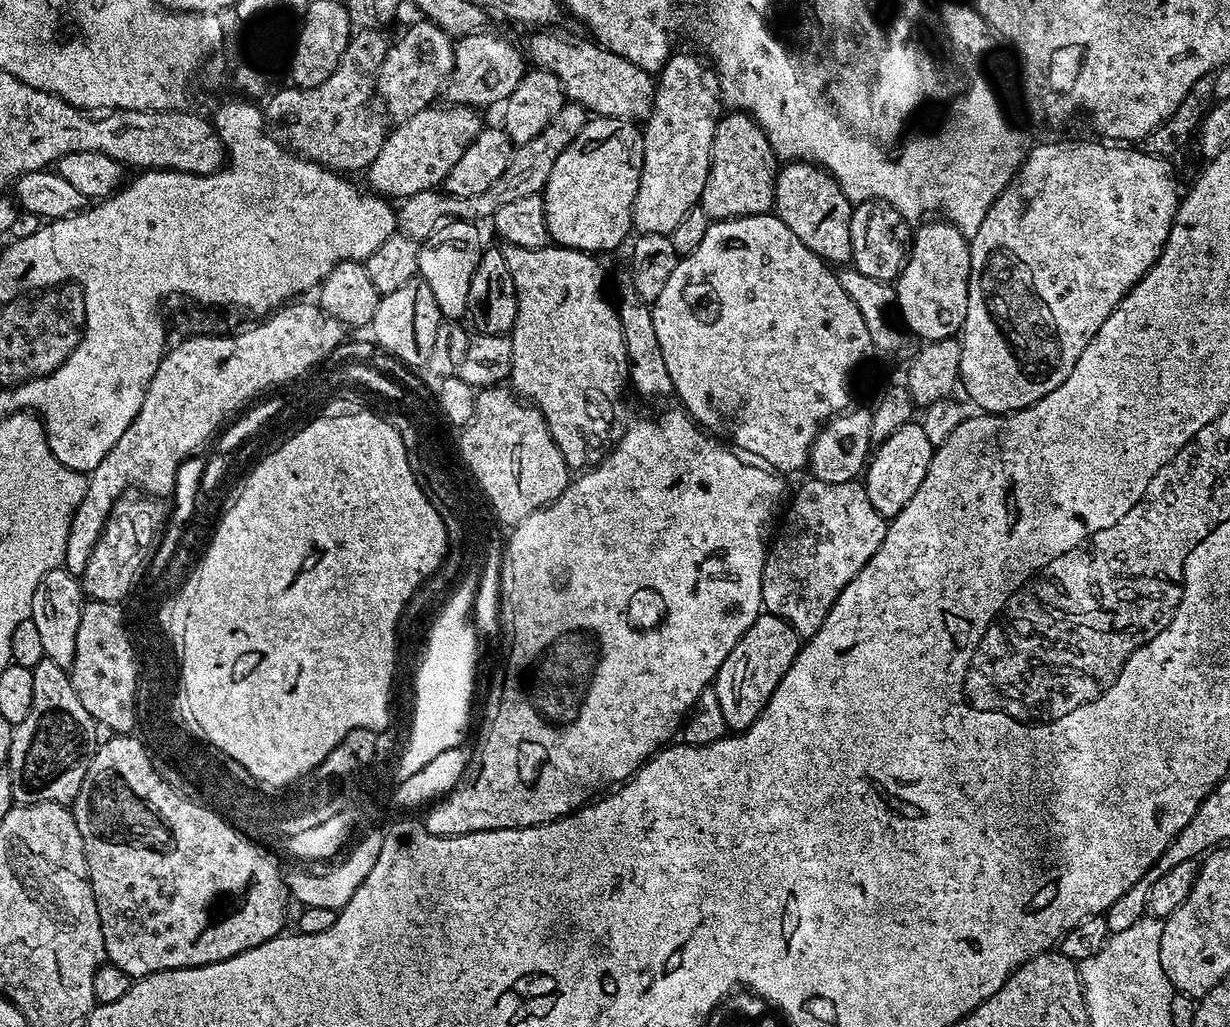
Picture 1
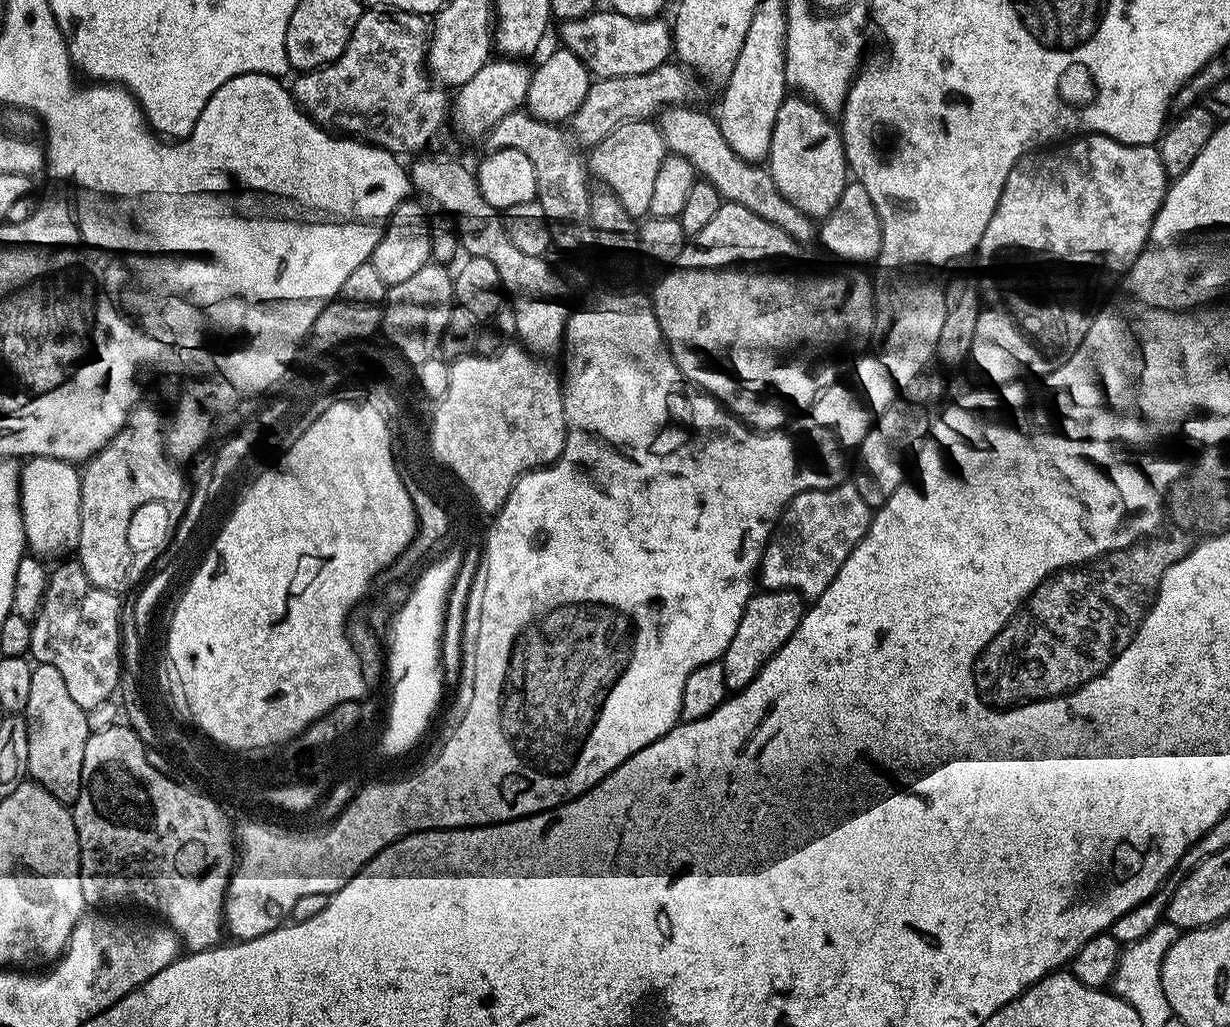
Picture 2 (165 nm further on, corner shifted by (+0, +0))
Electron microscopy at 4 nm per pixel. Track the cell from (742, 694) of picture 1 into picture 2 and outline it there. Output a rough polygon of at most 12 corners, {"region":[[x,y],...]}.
{"region":[[760,590],[722,657],[726,688],[746,687],[792,637],[797,592]]}

